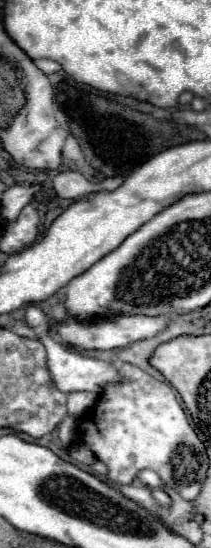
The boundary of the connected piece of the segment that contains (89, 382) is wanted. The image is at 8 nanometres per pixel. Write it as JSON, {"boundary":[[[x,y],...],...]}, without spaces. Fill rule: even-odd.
{"boundary":[[[28,305],[26,307],[26,323],[36,331],[38,335],[38,341],[46,347],[46,353],[48,353],[48,371],[50,371],[50,379],[54,383],[54,387],[62,393],[72,393],[72,391],[90,391],[90,393],[100,393],[102,387],[110,381],[118,381],[118,371],[106,363],[106,361],[100,361],[100,359],[92,359],[92,357],[84,357],[76,351],[70,351],[68,347],[60,345],[58,341],[54,341],[50,335],[48,335],[48,319],[46,315],[36,307],[36,305]]]}

